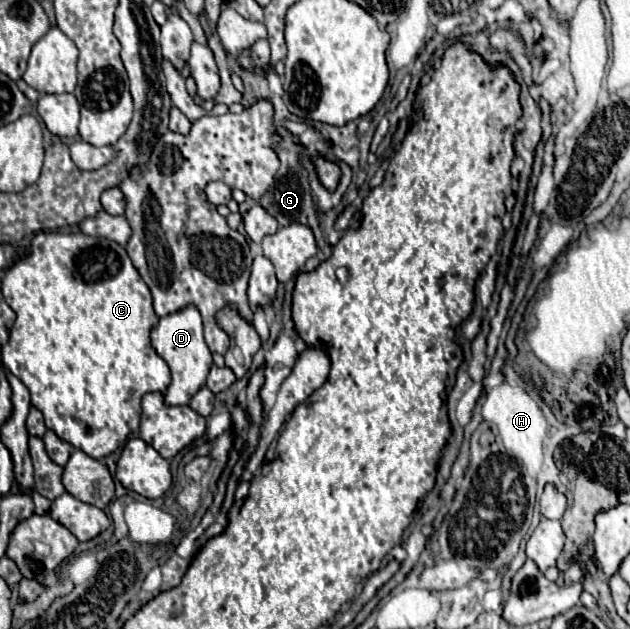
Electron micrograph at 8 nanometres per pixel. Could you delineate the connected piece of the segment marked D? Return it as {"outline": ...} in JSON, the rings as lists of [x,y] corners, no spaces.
{"outline":[[[189,306],[183,308],[181,312],[169,314],[159,318],[159,324],[151,332],[151,342],[157,354],[167,362],[171,368],[171,384],[165,392],[165,404],[167,406],[185,406],[189,400],[205,386],[207,374],[213,366],[211,352],[203,340],[203,324],[201,324],[201,314],[197,308]]]}

